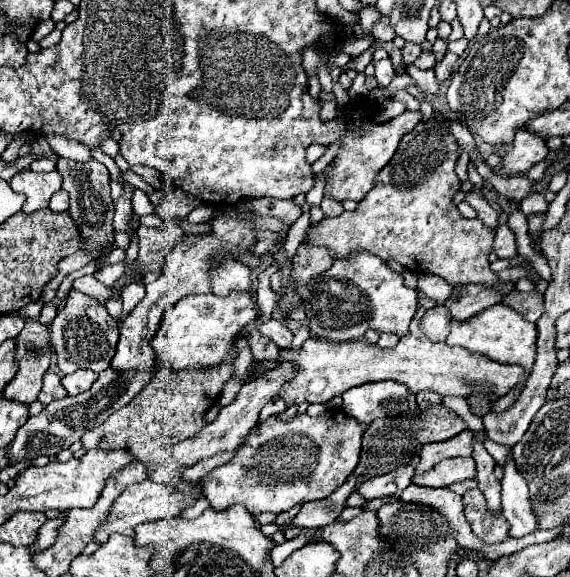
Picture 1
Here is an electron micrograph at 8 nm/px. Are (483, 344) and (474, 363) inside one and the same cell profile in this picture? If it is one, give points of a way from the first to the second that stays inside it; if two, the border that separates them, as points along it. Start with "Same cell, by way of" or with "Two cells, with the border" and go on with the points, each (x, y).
Two cells, with the border (445, 342), (451, 347), (459, 346), (465, 348), (472, 354), (487, 356), (490, 360), (500, 364), (521, 366), (529, 373)

